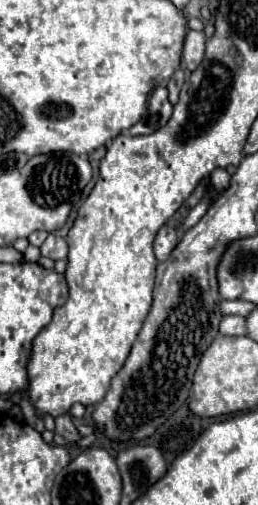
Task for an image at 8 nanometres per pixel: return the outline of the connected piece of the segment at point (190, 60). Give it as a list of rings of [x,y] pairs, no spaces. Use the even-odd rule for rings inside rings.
[[[187,30],[185,48],[183,48],[183,64],[189,70],[195,70],[205,54],[205,32],[203,30]]]

